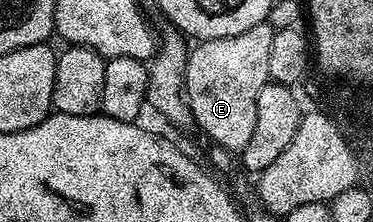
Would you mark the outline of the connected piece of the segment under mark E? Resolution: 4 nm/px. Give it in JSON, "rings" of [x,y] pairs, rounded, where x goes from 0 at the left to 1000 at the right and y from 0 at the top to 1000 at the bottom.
{"rings":[[[713,95],[635,162],[558,171],[501,248],[496,419],[520,563],[536,568],[579,658],[649,685],[689,563],[689,432],[721,365],[721,216],[737,131]]]}

